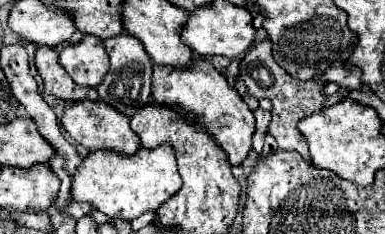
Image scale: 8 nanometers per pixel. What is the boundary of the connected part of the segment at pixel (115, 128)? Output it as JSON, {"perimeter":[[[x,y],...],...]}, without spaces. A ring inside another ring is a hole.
{"perimeter":[[[75,101],[75,103],[71,103],[61,117],[61,125],[77,143],[87,147],[89,151],[113,149],[123,155],[133,155],[139,149],[139,135],[131,129],[129,117],[119,113],[115,107],[109,107],[103,101]]]}

